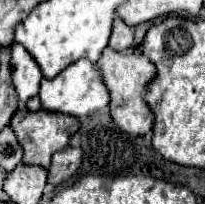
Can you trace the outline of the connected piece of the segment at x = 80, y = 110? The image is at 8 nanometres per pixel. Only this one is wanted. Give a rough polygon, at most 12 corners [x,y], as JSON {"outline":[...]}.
{"outline":[[79,59],[43,79],[41,107],[85,117],[109,103],[99,71]]}

